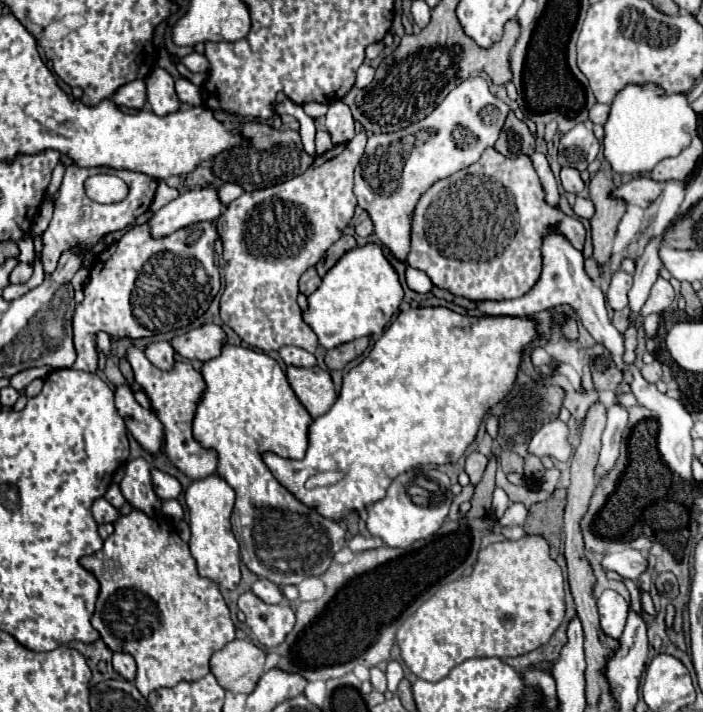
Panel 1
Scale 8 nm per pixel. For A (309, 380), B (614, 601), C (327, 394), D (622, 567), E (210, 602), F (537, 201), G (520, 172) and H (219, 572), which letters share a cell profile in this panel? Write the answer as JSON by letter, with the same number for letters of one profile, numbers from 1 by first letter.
{"A":1,"B":2,"C":1,"D":3,"E":4,"F":5,"G":5,"H":6}

